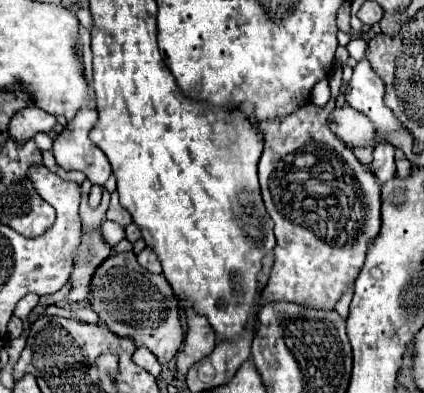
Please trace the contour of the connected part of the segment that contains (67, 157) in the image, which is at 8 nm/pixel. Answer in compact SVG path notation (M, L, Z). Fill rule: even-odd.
M81 108L79 114L67 124L67 130L55 138L53 156L63 170L79 170L91 180L91 184L103 186L107 182L107 178L111 176L111 166L109 166L107 156L89 140L89 132L95 126L95 122L97 122L97 110L95 108Z

